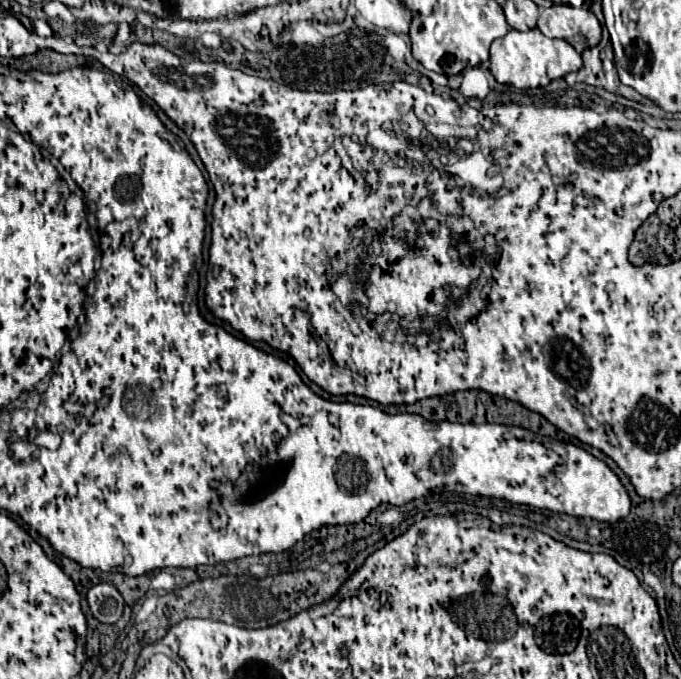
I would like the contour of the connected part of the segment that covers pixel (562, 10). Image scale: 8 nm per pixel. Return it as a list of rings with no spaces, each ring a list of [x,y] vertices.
[[[553,4],[543,9],[537,27],[543,35],[553,39],[565,39],[579,53],[595,47],[601,41],[601,23],[587,7],[569,7]]]

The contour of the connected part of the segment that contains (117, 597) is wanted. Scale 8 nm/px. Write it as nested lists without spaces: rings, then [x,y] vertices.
[[[111,583],[93,585],[87,593],[91,613],[101,623],[117,623],[123,613],[123,597]]]

